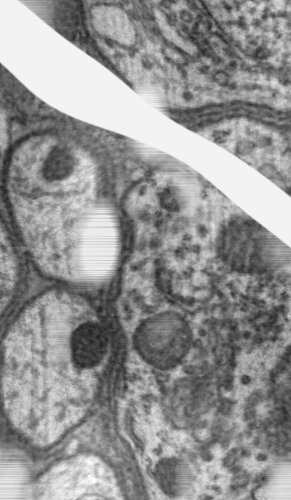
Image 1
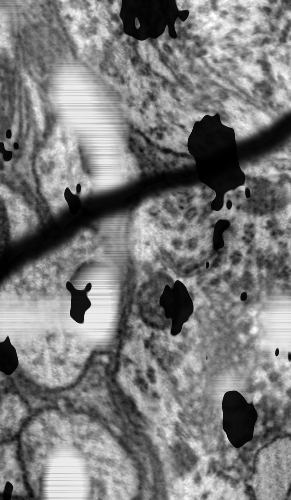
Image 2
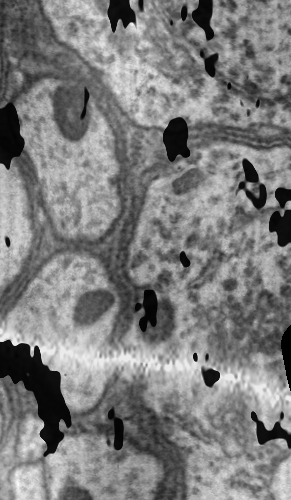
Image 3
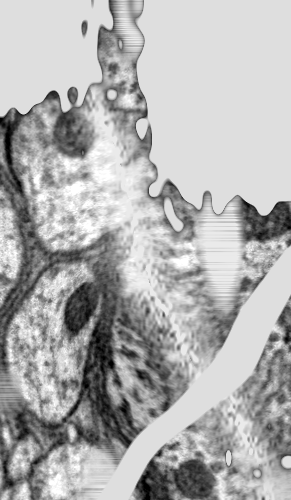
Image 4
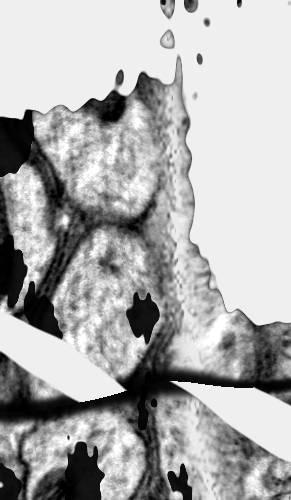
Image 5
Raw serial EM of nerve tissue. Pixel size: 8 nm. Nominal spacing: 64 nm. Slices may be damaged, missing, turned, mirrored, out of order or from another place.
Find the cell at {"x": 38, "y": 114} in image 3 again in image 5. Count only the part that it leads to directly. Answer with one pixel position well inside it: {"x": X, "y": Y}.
{"x": 102, "y": 133}

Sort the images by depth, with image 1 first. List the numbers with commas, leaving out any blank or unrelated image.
1, 4, 2, 3, 5

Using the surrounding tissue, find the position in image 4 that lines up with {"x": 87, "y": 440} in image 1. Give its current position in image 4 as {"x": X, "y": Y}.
{"x": 85, "y": 430}

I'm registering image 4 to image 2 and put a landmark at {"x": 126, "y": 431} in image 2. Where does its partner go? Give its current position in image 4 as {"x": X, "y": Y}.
{"x": 122, "y": 441}

